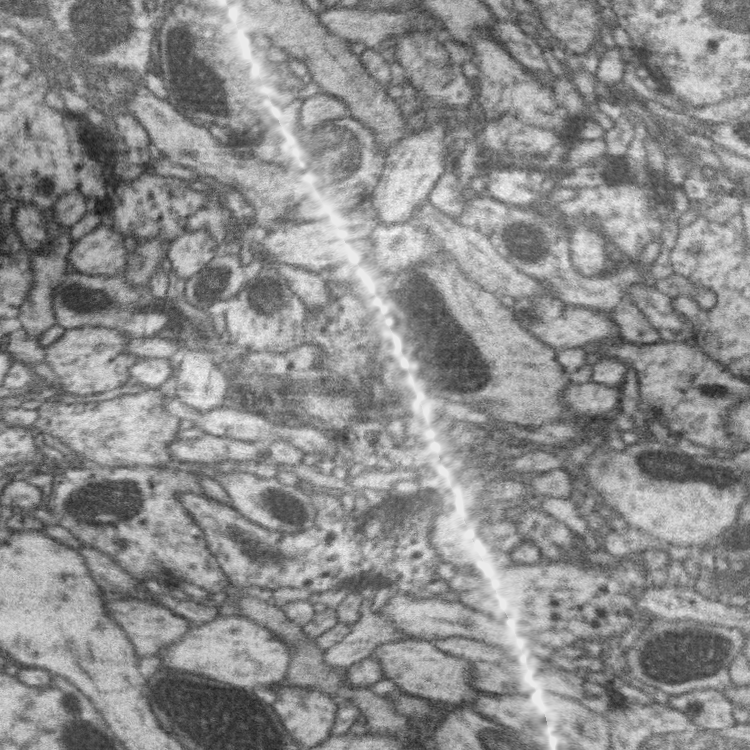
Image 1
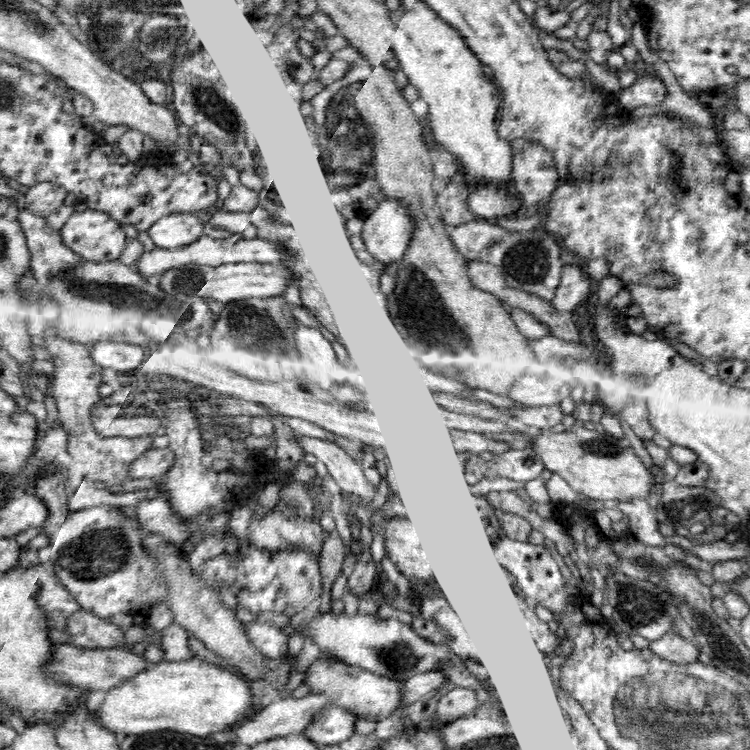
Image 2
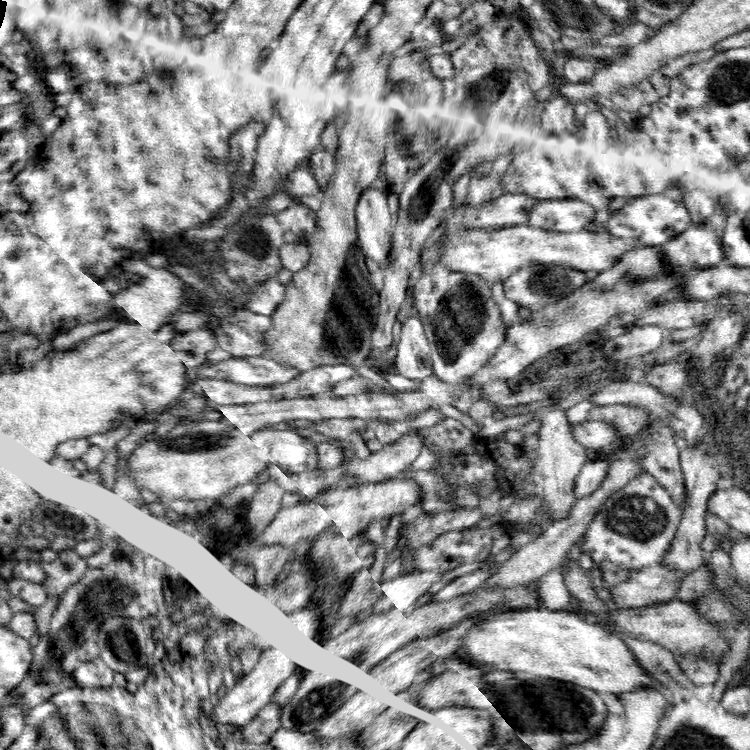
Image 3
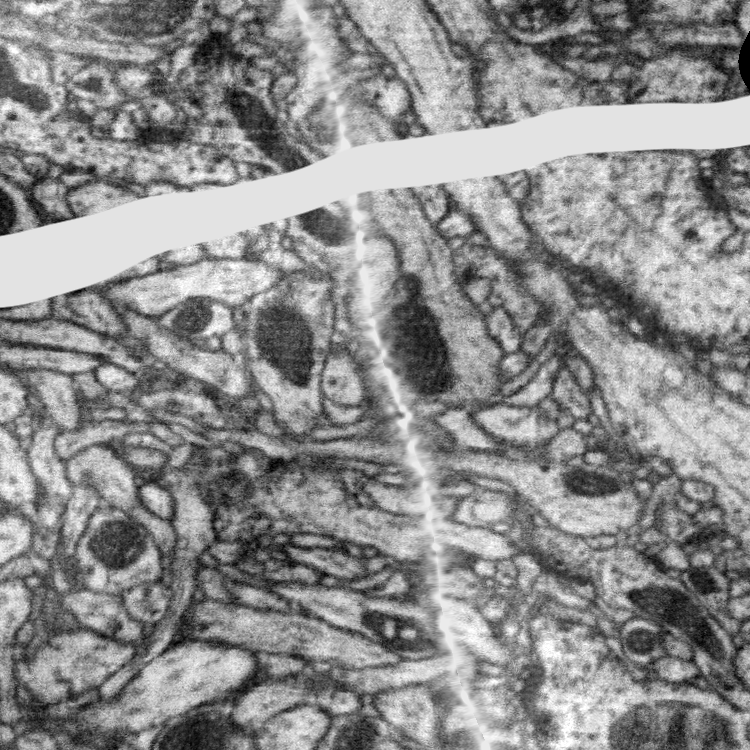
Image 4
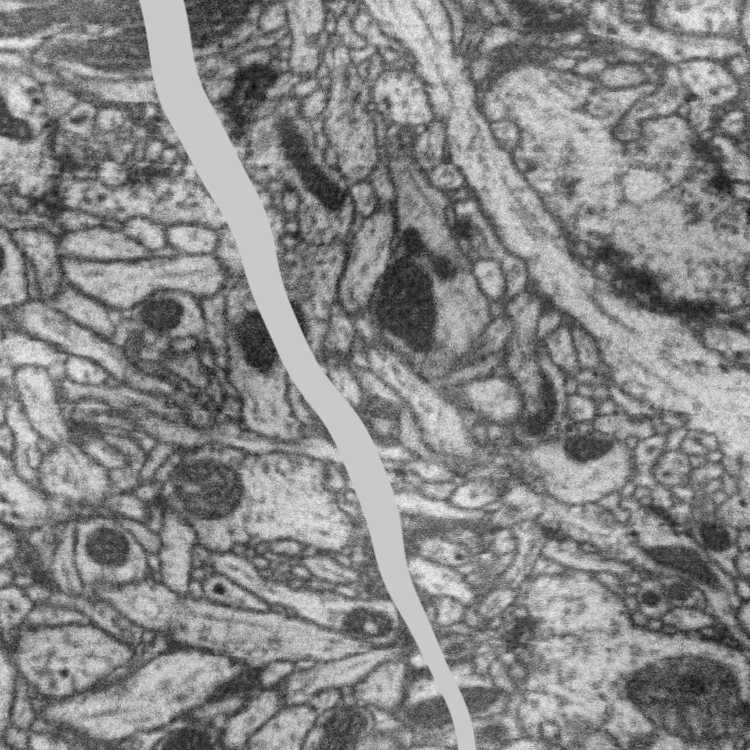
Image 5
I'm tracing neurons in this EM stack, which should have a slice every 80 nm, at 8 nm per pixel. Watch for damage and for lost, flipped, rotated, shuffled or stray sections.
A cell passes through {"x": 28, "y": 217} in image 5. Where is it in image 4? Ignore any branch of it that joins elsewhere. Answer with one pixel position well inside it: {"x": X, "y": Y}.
{"x": 7, "y": 164}

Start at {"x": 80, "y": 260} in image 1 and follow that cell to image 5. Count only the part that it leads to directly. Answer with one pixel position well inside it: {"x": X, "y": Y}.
{"x": 100, "y": 243}

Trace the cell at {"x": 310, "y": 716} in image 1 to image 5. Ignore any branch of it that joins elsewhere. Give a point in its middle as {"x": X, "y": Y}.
{"x": 280, "y": 742}

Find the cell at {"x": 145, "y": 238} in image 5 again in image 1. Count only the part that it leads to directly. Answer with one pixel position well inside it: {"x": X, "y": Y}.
{"x": 189, "y": 253}

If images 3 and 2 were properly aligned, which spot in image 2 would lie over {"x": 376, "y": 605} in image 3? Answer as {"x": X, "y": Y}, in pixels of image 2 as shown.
{"x": 359, "y": 602}

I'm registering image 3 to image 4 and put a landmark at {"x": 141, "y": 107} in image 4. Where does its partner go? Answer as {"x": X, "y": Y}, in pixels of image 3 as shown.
{"x": 580, "y": 107}

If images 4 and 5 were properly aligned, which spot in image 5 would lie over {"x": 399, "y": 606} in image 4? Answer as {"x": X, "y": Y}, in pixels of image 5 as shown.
{"x": 378, "y": 601}

